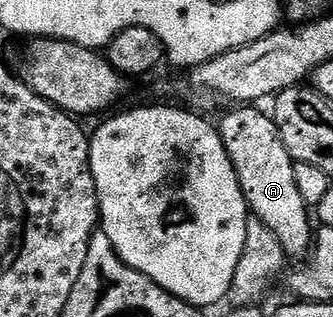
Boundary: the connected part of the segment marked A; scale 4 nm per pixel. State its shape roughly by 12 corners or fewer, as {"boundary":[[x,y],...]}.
{"boundary":[[274,116],[217,121],[248,210],[288,258],[313,244],[313,217]]}

